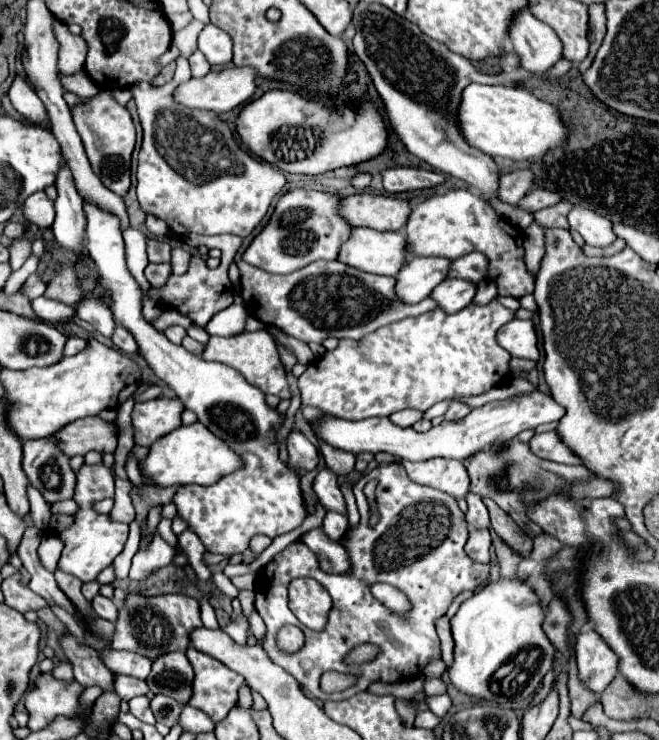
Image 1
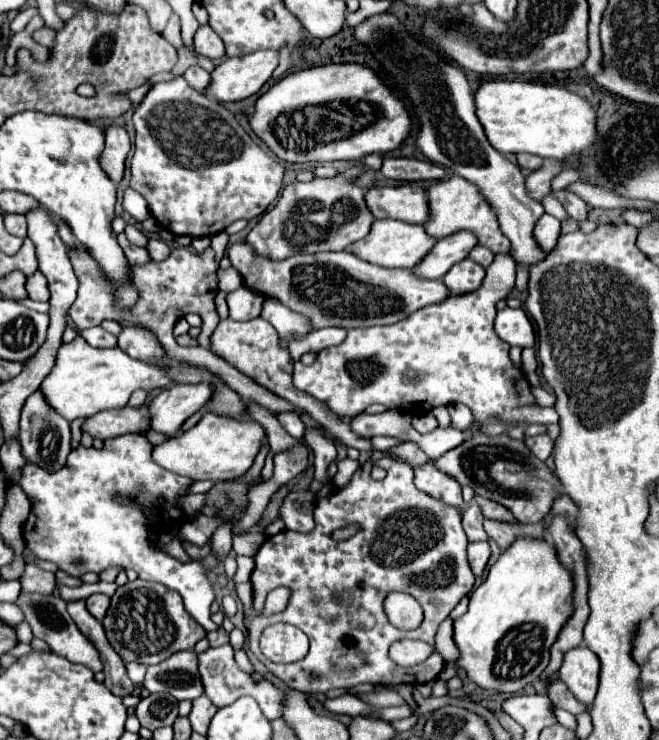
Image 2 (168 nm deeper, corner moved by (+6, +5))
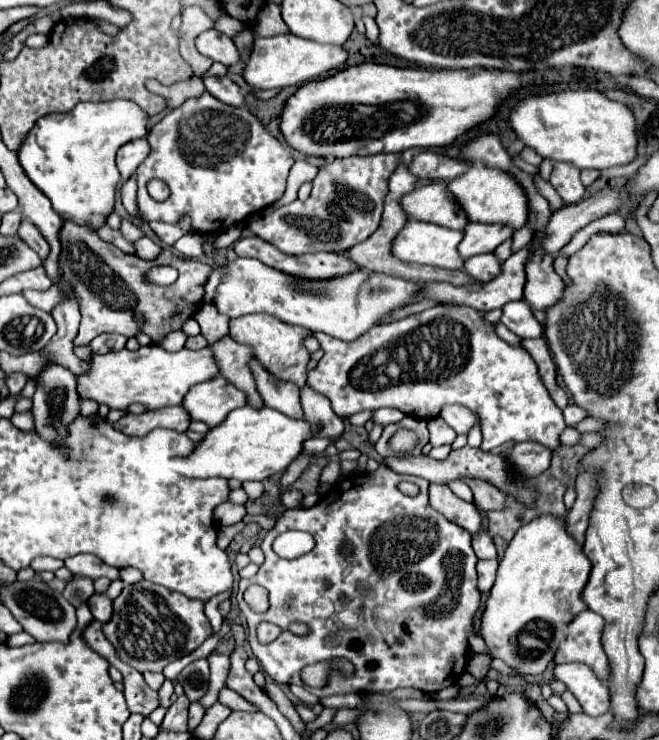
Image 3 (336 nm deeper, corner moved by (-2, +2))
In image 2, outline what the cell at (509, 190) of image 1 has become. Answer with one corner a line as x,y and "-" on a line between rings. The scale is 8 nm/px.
517,155
517,165
521,167
521,169
525,169
527,173
529,171
537,171
539,167
541,167
541,163
543,163
543,159
541,157
537,157
537,155

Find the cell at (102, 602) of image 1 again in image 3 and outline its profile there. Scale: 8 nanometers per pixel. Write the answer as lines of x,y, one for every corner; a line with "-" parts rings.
93,594
93,596
87,600
87,606
89,606
93,618
99,620
99,622
103,622
103,624
109,620
109,616
111,616
111,612
113,612
111,600
109,600
105,594

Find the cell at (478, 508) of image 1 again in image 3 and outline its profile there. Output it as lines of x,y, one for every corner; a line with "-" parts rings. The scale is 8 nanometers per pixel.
487,530
481,532
481,536
473,538
473,550
481,560
489,560
489,558
497,558
497,550
495,544
491,540
491,536
487,534

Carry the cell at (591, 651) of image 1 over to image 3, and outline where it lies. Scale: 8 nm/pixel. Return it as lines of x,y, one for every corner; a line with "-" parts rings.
559,664
555,666
555,678
575,694
583,714
601,716
611,708
609,688
601,686
601,680
583,664

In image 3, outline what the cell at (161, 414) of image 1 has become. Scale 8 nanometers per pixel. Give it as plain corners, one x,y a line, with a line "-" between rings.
217,376
215,380
195,384
187,392
183,406
191,412
193,420
201,420
209,428
215,428
231,410
245,406
245,402
247,396
243,390
227,382
223,376

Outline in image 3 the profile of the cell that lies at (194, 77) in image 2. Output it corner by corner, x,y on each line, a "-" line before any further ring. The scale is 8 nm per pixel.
205,76
203,82
205,82
207,92
211,96
215,96
217,100
221,100
229,106
243,106
245,104
245,96
241,94
239,86
229,76

